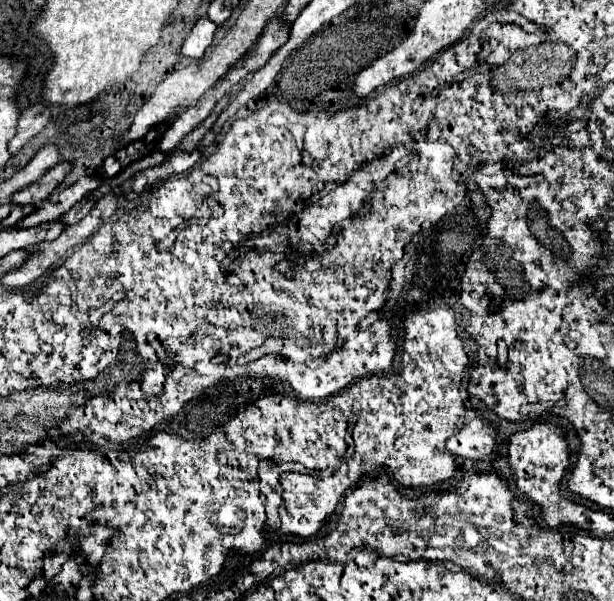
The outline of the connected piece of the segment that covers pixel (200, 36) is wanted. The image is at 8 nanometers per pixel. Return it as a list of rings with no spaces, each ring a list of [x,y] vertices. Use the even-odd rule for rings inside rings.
[[[199,18],[189,34],[189,38],[185,40],[181,52],[185,56],[191,56],[191,58],[201,58],[203,52],[207,50],[207,46],[211,44],[213,40],[213,34],[215,34],[217,26],[209,20],[209,18]]]

